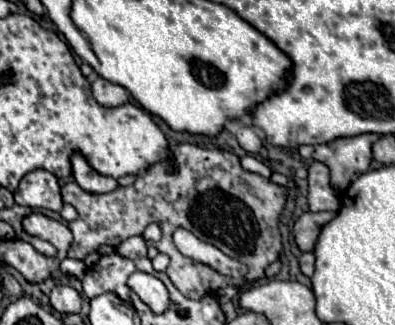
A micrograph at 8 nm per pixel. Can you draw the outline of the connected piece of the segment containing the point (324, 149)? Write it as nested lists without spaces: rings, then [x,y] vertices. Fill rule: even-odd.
[[[361,134],[353,138],[337,138],[329,144],[301,146],[299,154],[315,154],[315,160],[327,164],[331,170],[331,184],[345,190],[355,172],[367,172],[371,164],[371,146],[379,140],[379,134]]]

